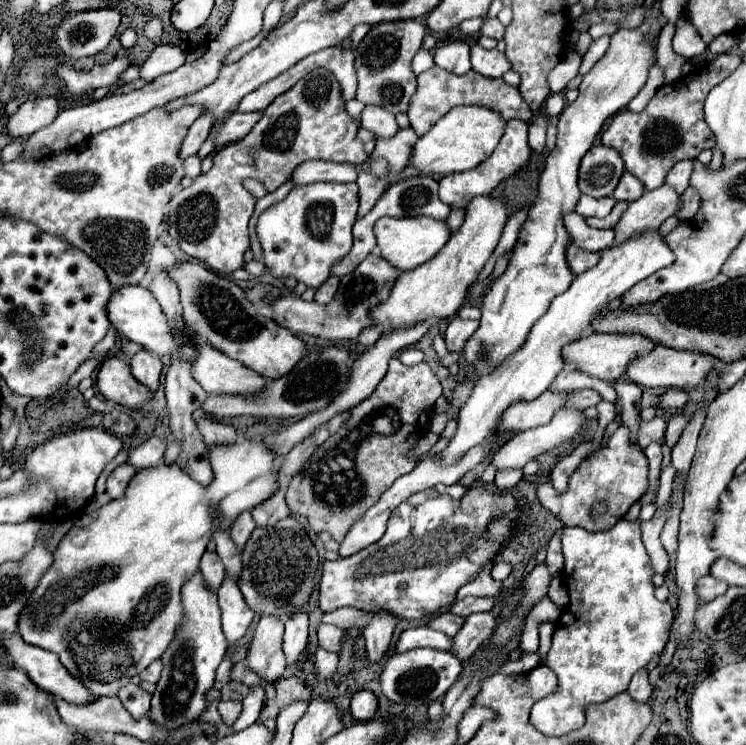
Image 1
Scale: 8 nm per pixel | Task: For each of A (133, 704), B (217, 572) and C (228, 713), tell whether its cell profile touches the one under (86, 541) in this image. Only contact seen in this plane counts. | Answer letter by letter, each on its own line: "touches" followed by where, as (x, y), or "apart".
A: touches (122, 687)
B: touches (200, 560)
C: apart

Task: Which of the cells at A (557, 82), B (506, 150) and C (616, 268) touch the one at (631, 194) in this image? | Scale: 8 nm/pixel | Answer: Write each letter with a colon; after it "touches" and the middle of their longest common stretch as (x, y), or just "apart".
A: apart
B: apart
C: apart

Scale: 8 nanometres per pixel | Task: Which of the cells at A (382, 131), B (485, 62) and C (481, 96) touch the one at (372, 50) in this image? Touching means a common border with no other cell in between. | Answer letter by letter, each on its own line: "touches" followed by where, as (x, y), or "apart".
A: touches (381, 107)
B: apart
C: touches (413, 93)

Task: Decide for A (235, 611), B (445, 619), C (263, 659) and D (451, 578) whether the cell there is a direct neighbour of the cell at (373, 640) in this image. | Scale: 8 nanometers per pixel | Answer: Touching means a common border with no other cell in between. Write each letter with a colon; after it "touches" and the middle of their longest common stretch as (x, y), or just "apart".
A: apart
B: apart
C: apart
D: touches (387, 613)

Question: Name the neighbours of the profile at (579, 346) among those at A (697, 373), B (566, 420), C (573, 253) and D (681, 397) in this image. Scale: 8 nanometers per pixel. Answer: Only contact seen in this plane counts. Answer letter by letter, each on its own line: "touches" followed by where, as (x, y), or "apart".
A: touches (636, 357)
B: apart
C: apart
D: apart

